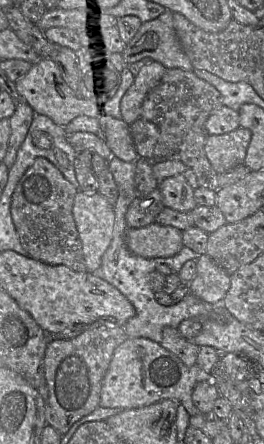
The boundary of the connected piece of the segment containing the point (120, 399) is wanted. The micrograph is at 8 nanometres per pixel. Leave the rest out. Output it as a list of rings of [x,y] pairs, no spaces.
[[[128,337],[123,343],[121,343],[114,351],[112,359],[109,363],[107,371],[102,379],[99,406],[102,408],[117,408],[120,410],[135,409],[140,407],[149,406],[151,404],[160,402],[162,400],[176,400],[180,405],[182,405],[190,416],[194,416],[200,413],[200,411],[195,407],[192,401],[192,391],[196,383],[202,379],[209,377],[204,376],[204,372],[198,365],[186,366],[177,356],[163,348],[159,343],[146,338],[130,338]]]

